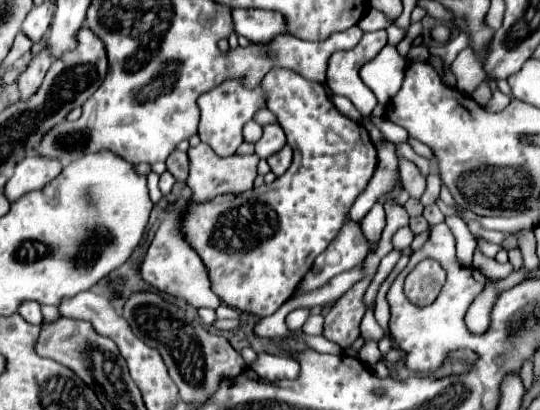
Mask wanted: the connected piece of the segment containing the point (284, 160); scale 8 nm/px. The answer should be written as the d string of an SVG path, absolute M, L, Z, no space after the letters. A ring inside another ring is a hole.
M283 145L281 151L277 151L275 155L271 155L271 159L267 159L271 171L273 171L277 177L283 175L283 173L289 169L289 165L291 165L291 155L293 155L291 147L289 147L289 145Z

